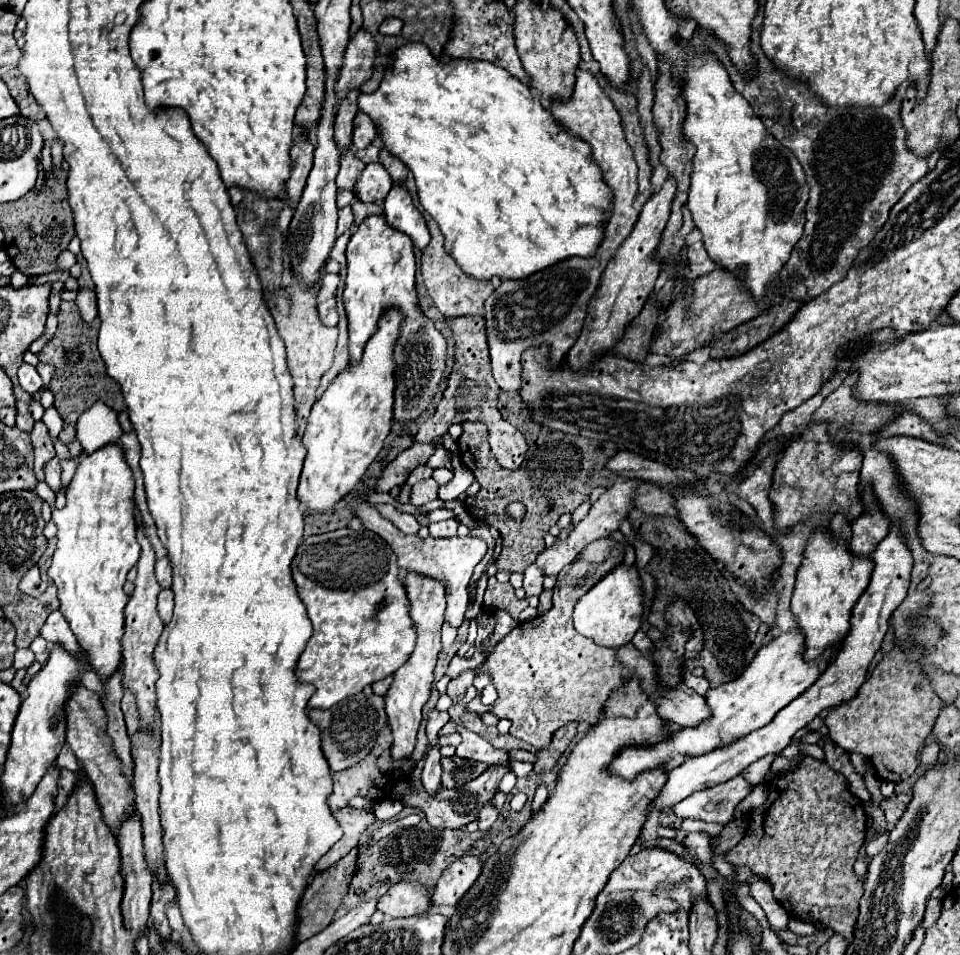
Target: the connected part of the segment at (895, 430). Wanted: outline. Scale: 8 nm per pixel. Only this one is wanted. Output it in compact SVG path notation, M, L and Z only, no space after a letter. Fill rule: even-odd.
M902 411L894 423L890 423L886 429L882 429L882 437L894 437L894 435L908 435L908 437L920 437L932 443L942 443L940 435L922 419L916 415Z

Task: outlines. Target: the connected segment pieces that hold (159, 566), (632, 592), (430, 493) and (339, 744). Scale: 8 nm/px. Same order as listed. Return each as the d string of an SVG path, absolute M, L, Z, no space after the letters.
M164 557L156 563L156 577L158 577L158 583L162 587L170 587L172 585L172 565L170 565L170 559Z
M618 565L602 581L598 581L576 605L574 627L580 635L596 641L602 647L618 649L632 641L634 633L640 629L642 615L642 595L640 595L640 575L636 567Z
M426 479L426 481L418 481L412 491L410 491L410 505L420 507L424 503L430 503L434 499L438 499L436 495L438 491L438 483L434 479Z
M364 693L348 697L326 711L310 709L308 717L322 731L322 753L330 765L330 771L344 771L362 761L374 747L380 729L386 725L384 699L378 695L366 697Z

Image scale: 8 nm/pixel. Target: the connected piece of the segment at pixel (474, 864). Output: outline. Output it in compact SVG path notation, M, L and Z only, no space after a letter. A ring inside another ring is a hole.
M464 855L456 859L440 877L434 893L434 905L456 905L460 897L474 885L482 869L482 863L474 855Z

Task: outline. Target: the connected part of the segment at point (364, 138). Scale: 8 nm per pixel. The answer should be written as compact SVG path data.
M358 111L356 117L354 117L354 131L352 131L354 147L356 149L366 149L374 141L376 135L378 135L378 131L376 131L374 121L366 113Z

